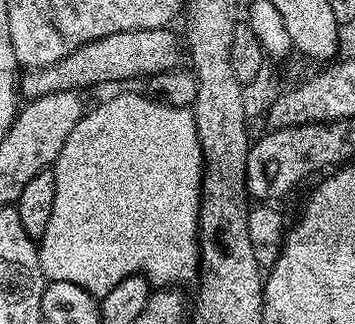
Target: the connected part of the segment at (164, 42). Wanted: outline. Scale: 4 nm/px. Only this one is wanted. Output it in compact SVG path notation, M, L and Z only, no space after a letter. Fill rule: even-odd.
M168 27L152 28L151 30L123 30L119 34L107 34L107 38L99 38L79 46L67 58L58 61L57 64L47 64L42 68L31 68L22 71L19 76L19 92L22 97L34 100L43 94L66 92L68 90L86 90L92 84L117 84L120 80L133 80L136 76L148 78L159 74L163 70L171 70L178 67L181 54L183 56L183 44Z

